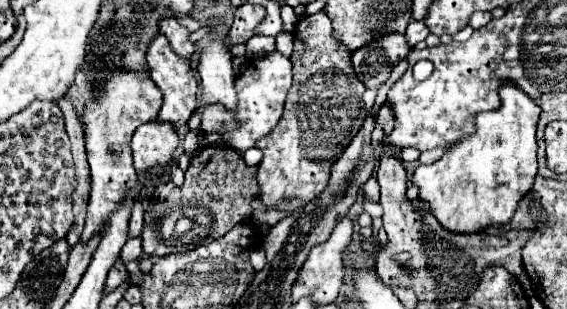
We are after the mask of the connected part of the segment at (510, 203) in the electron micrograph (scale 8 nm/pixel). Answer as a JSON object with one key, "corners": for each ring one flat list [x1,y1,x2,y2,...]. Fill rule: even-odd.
{"corners":[[504,81,500,87,500,101,502,105,494,111,482,111,474,117,474,133,458,139,444,151,444,155,434,161,432,165,420,165,414,175,412,183,420,187,420,199,430,203,432,215,448,227,448,231,466,233,466,231,480,231,488,225,502,225,508,223,516,211,516,203,520,195,530,191,532,177,536,177,538,163,536,163,536,123,542,109,512,81]]}

